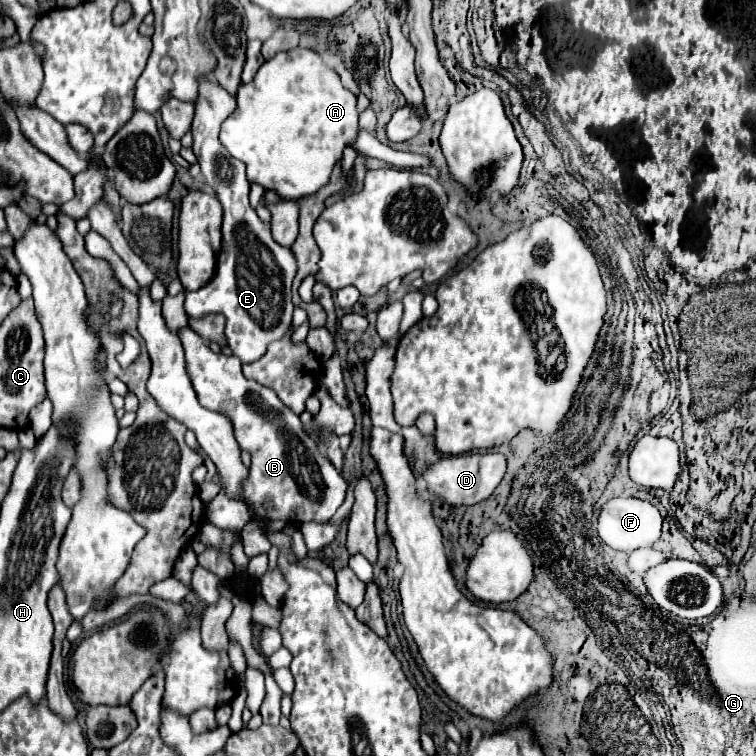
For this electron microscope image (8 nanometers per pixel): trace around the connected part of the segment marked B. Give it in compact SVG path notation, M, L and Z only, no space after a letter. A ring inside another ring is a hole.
M180 330L180 342L186 352L186 366L188 374L192 378L194 390L202 402L202 406L216 410L220 414L226 414L234 426L234 436L240 446L240 450L250 452L252 466L248 470L248 478L242 482L242 498L250 506L250 512L258 518L266 520L282 520L290 526L300 526L304 522L328 522L340 504L344 502L346 494L346 480L340 470L334 468L334 464L326 458L326 454L320 450L318 440L308 434L300 422L300 416L294 414L290 408L284 406L284 402L270 390L268 386L262 386L254 380L246 380L242 374L242 362L236 356L222 356L214 354L208 344L194 332L194 330Z

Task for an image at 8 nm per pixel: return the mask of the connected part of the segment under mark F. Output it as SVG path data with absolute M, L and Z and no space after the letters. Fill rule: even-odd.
M612 498L602 506L602 512L598 516L598 536L604 544L608 544L614 550L636 550L642 546L652 546L658 542L662 534L662 516L656 506L652 506L648 500L640 498Z

